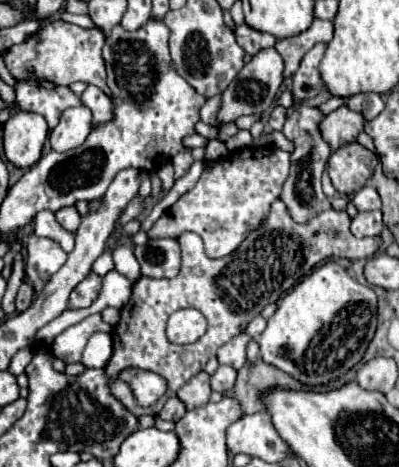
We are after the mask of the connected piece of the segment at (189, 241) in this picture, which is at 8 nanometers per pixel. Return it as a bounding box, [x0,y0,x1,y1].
[104,199,380,417]

